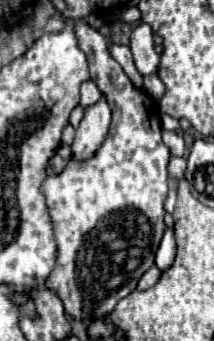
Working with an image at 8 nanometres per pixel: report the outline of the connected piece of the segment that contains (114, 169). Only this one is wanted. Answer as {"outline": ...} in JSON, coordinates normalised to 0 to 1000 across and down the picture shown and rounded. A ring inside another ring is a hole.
{"outline":[[[350,62],[350,103],[379,150],[407,161],[425,238],[509,296],[528,355],[500,408],[416,472],[388,478],[322,466],[313,490],[276,513],[220,519],[201,531],[201,566],[238,613],[248,677],[266,701],[266,771],[210,836],[285,871],[304,912],[341,935],[397,947],[435,930],[509,924],[537,894],[640,842],[659,806],[696,783],[715,783],[724,736],[771,677],[762,589],[780,578],[780,490],[799,472],[799,443],[752,413],[752,343],[734,296],[696,284],[668,261],[631,255],[565,202],[565,191],[519,167],[519,109],[379,62]]]}

